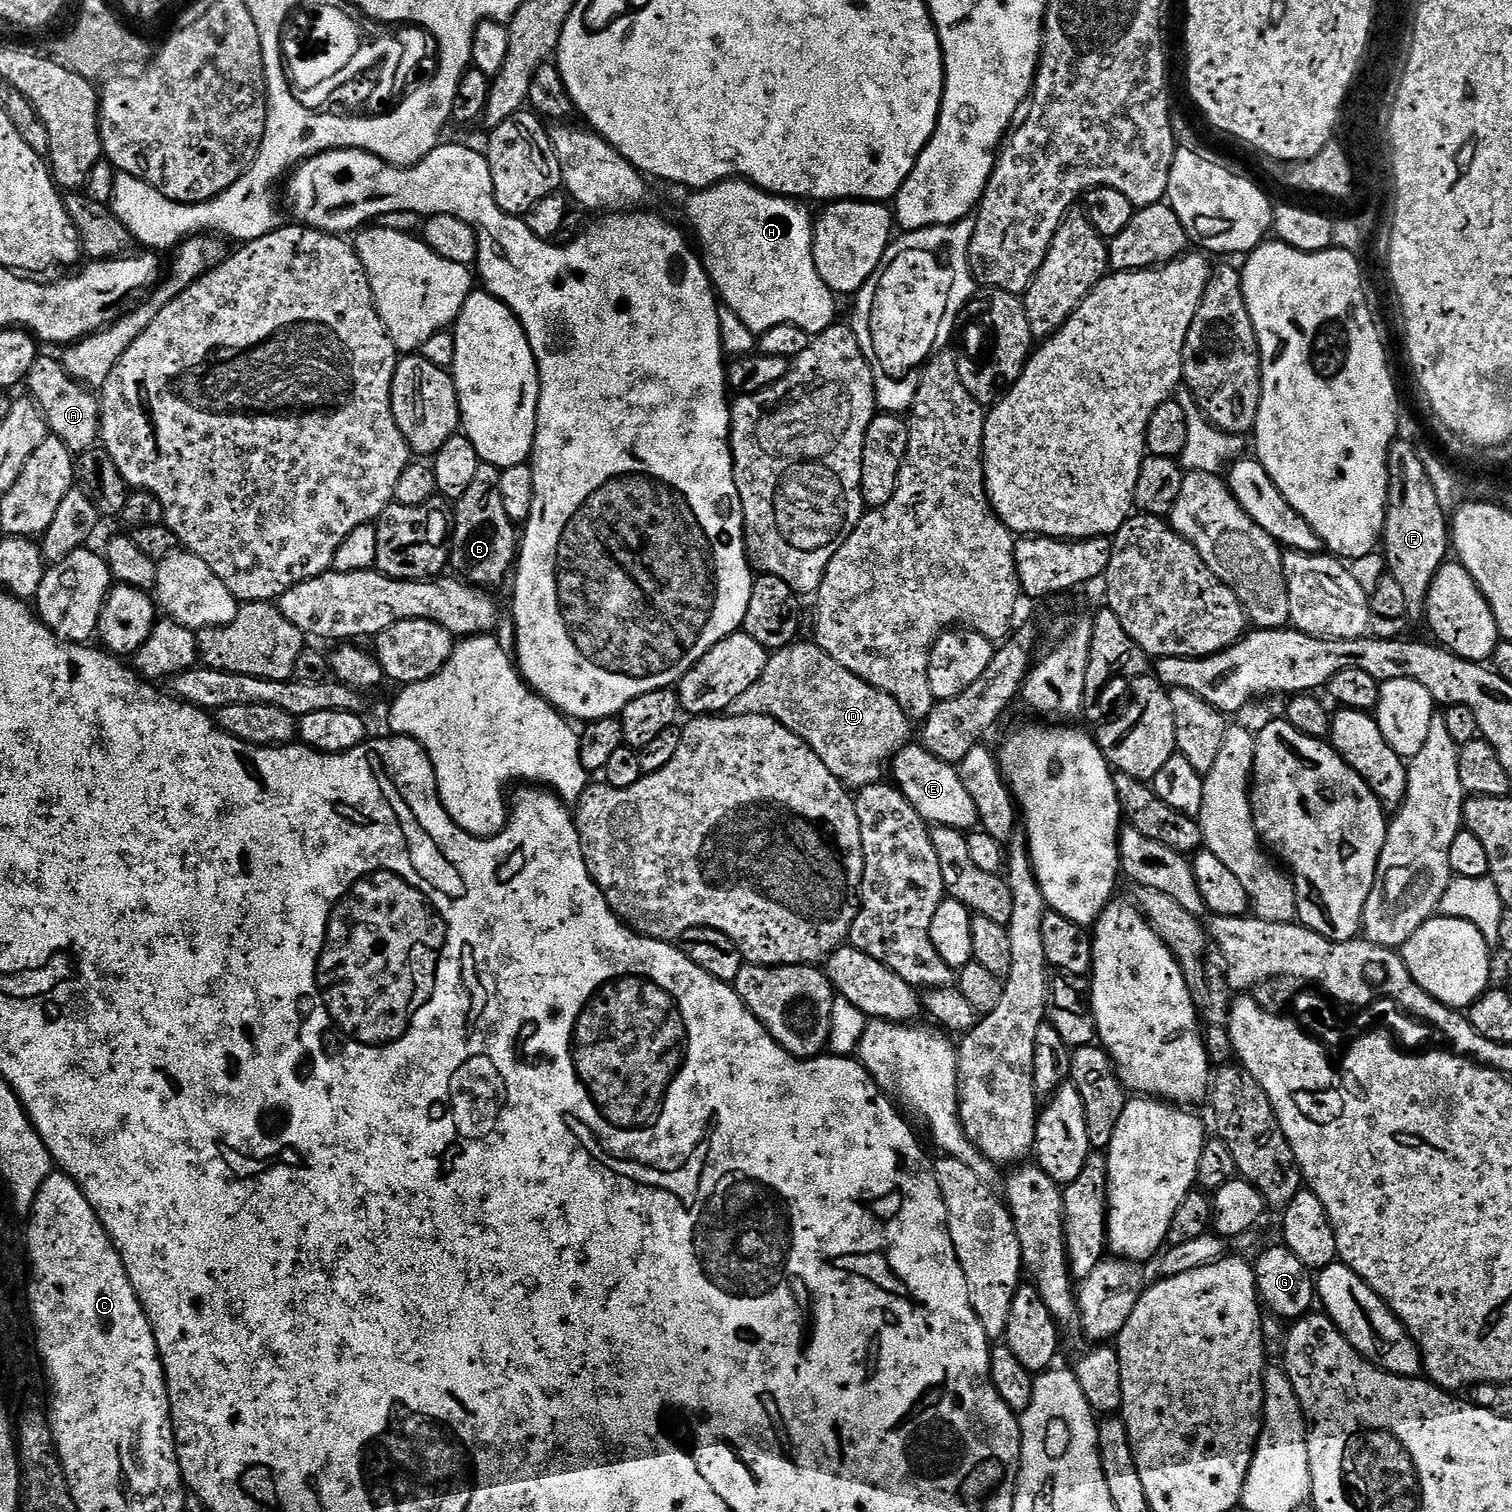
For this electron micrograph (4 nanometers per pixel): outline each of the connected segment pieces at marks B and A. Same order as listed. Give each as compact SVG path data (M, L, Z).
M483 462L478 466L478 474L474 474L474 482L470 482L466 494L455 501L456 516L454 512L454 527L450 532L450 568L457 577L463 578L469 584L485 590L495 589L495 584L500 584L504 579L509 579L514 565L518 559L518 528L513 524L510 514L502 503L502 490L498 490L501 469L493 464Z
M37 355L34 366L30 366L26 388L29 388L27 391L40 408L49 433L60 439L72 453L79 454L97 447L100 439L100 401L97 393L70 378L59 359Z

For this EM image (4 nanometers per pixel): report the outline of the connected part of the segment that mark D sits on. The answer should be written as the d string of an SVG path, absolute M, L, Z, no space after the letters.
M815 642L789 644L771 653L766 670L742 698L732 703L731 715L769 716L798 734L826 762L826 770L859 790L885 779L884 767L909 743L913 721L890 694L862 682L846 666L838 666Z

